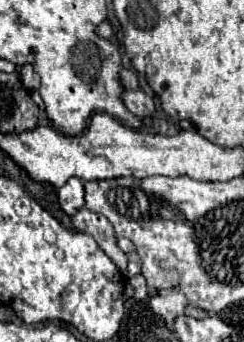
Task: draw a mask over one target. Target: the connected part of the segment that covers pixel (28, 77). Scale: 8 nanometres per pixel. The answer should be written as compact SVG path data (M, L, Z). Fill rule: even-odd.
M30 64L22 66L22 80L28 90L38 90L38 86L40 86L40 76L34 72L34 68Z

